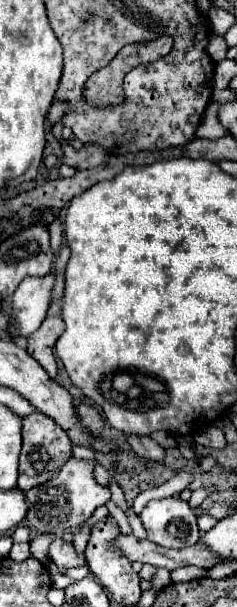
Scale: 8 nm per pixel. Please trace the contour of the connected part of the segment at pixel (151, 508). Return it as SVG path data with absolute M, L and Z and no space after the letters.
M179 497L149 501L139 517L147 529L147 539L161 547L183 549L199 541L195 511Z

